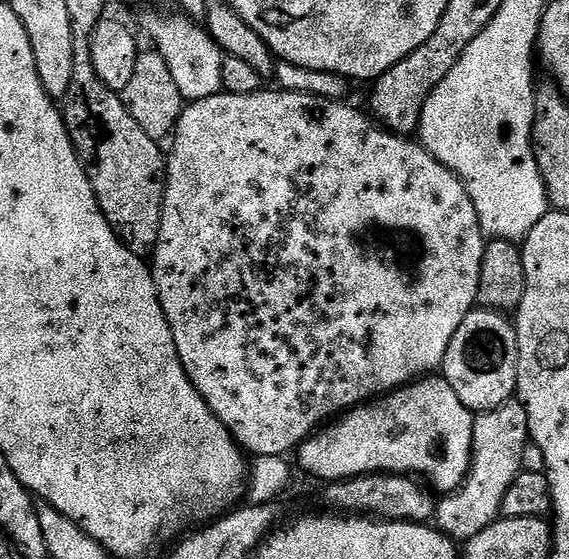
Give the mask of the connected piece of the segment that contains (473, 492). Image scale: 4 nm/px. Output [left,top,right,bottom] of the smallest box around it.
[433,399,529,543]

